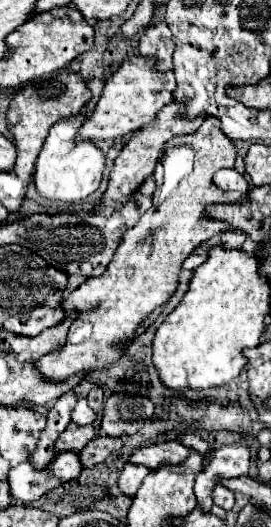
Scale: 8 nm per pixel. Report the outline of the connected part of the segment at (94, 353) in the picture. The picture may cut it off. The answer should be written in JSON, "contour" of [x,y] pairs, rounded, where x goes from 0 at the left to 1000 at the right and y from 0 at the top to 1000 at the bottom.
{"contour":[[[756,224],[720,254],[624,266],[609,288],[590,306],[601,326],[587,326],[587,319],[572,326],[579,361],[565,368],[565,391],[454,444],[454,455],[380,524],[314,531],[255,558],[255,565],[232,569],[240,600],[284,588],[292,603],[255,622],[240,660],[159,676],[129,691],[166,717],[240,725],[277,706],[380,702],[432,687],[461,672],[469,657],[432,660],[424,653],[469,649],[498,622],[653,550],[675,490],[779,448],[852,436],[830,421],[756,414],[756,391],[779,383],[897,380],[889,368],[823,364],[786,353],[786,330],[815,319],[860,319],[875,300],[867,273],[823,254],[823,247],[808,247],[808,231],[793,231],[793,224]]]}

